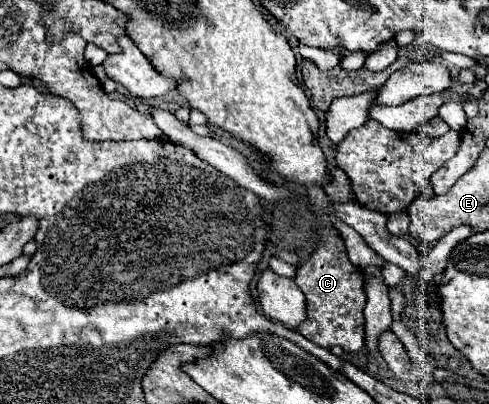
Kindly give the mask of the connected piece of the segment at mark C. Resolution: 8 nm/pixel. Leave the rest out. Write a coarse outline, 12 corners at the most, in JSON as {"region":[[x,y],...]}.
{"region":[[335,230],[295,282],[307,318],[297,332],[321,348],[359,352],[363,276]]}

